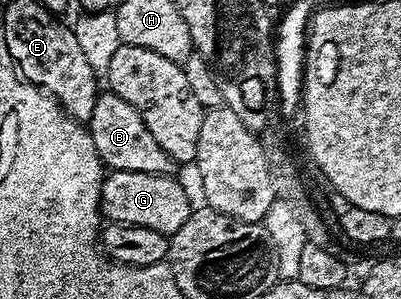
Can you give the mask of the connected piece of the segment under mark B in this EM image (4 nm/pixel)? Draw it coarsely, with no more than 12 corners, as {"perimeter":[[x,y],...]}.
{"perimeter":[[99,93],[88,129],[103,167],[175,173],[140,112]]}

